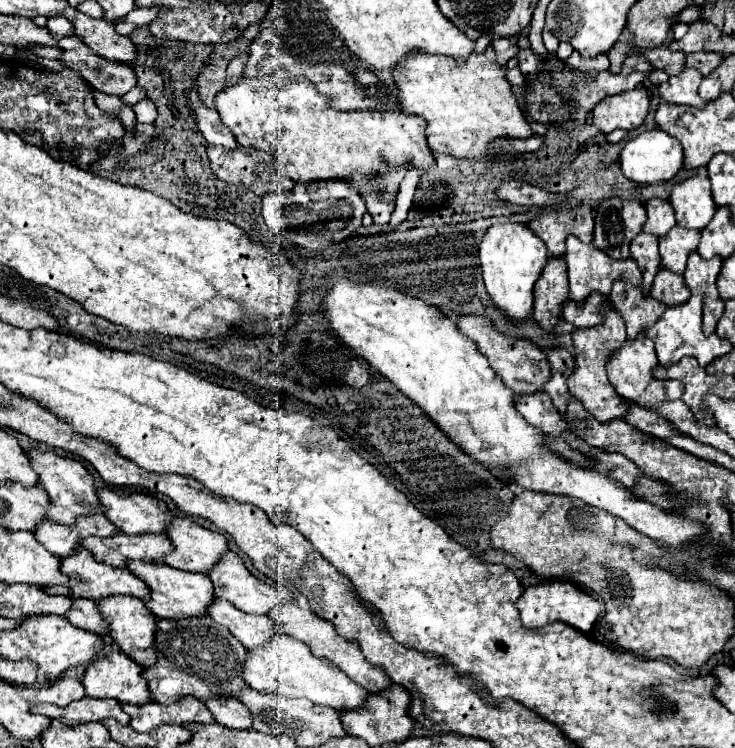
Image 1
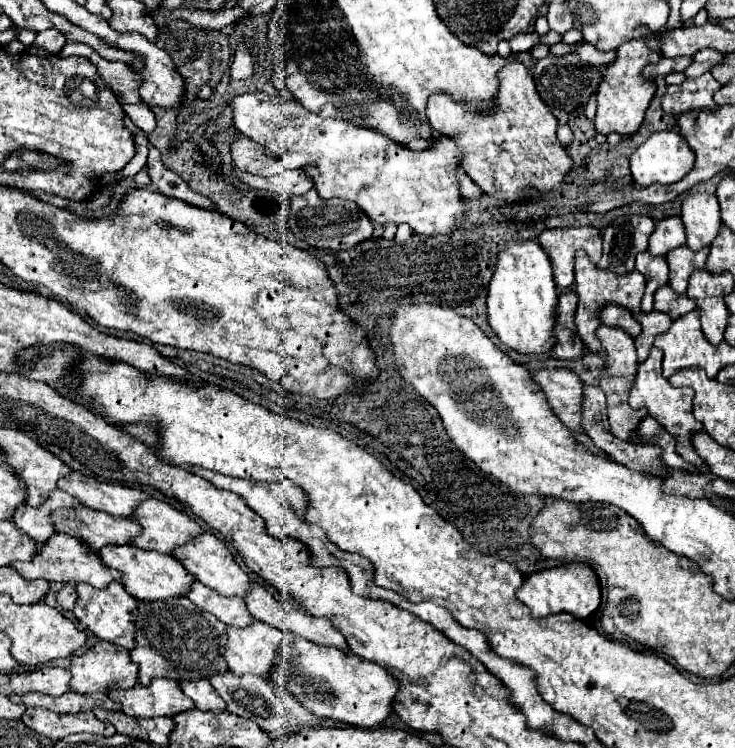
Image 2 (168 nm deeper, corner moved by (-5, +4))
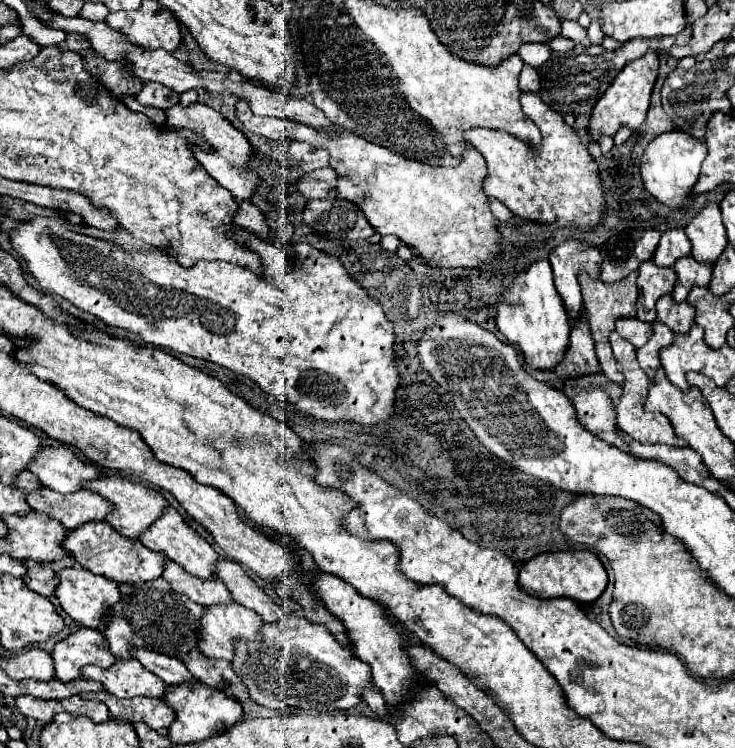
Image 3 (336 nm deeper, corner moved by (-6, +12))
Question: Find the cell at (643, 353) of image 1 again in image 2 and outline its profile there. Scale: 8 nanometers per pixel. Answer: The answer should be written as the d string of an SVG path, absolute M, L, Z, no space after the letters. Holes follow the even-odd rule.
M651 348L649 352L649 358L645 362L639 362L637 364L637 374L635 374L635 382L633 382L633 388L629 392L629 404L633 408L647 408L649 416L653 416L657 422L661 422L677 440L677 452L683 456L683 460L691 462L691 464L697 464L699 468L705 466L705 462L695 454L691 442L689 442L689 436L697 430L703 430L703 424L697 422L693 418L693 412L691 412L691 400L693 400L693 390L691 388L675 388L669 384L667 378L663 378L661 374L661 350L659 348Z

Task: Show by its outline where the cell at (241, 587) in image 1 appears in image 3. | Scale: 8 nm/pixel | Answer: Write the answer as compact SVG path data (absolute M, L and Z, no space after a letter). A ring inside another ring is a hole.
M170 506L166 508L166 512L162 512L162 516L150 526L146 528L146 532L142 532L142 536L138 536L138 540L154 552L162 552L166 558L170 558L172 562L176 562L178 566L182 566L186 572L190 572L192 576L198 578L212 578L214 572L214 564L218 560L218 554L212 550L212 546L200 538L184 520L182 516Z

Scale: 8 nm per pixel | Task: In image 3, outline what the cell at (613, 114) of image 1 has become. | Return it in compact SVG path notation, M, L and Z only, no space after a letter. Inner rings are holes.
M648 52L642 58L626 64L626 68L616 76L612 86L606 90L606 94L596 102L590 124L588 124L588 134L598 140L600 136L614 136L622 126L636 130L644 120L646 112L650 108L650 94L654 88L658 76L658 54Z

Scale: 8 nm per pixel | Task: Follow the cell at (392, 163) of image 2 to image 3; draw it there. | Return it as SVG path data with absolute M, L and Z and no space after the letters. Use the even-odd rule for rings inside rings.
M246 100L236 104L236 112L240 112L238 120L244 128L258 136L268 140L300 140L328 150L330 166L338 172L338 198L356 204L380 236L396 236L414 248L426 264L436 268L484 268L500 256L502 234L498 232L498 220L492 216L488 196L484 194L486 162L478 150L468 148L456 168L428 166L406 160L342 128L338 128L336 138L330 138L306 124L254 116Z

